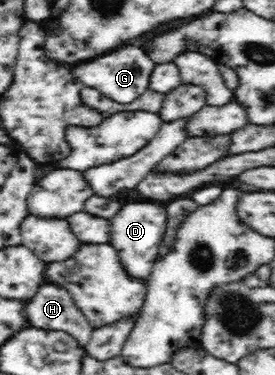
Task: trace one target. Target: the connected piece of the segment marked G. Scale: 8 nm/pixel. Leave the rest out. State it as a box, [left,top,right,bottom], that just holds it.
[72,44,154,104]

